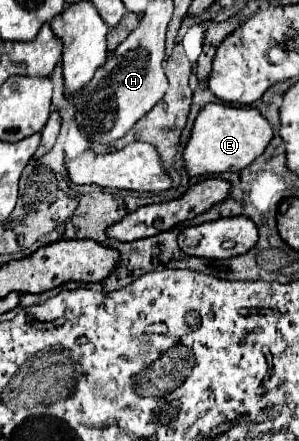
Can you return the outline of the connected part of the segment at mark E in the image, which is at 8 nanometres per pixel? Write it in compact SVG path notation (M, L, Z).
M220 102L208 104L200 110L190 142L184 150L186 170L190 176L212 176L222 172L240 172L254 158L258 158L272 140L272 128L260 110L250 106L226 106Z

